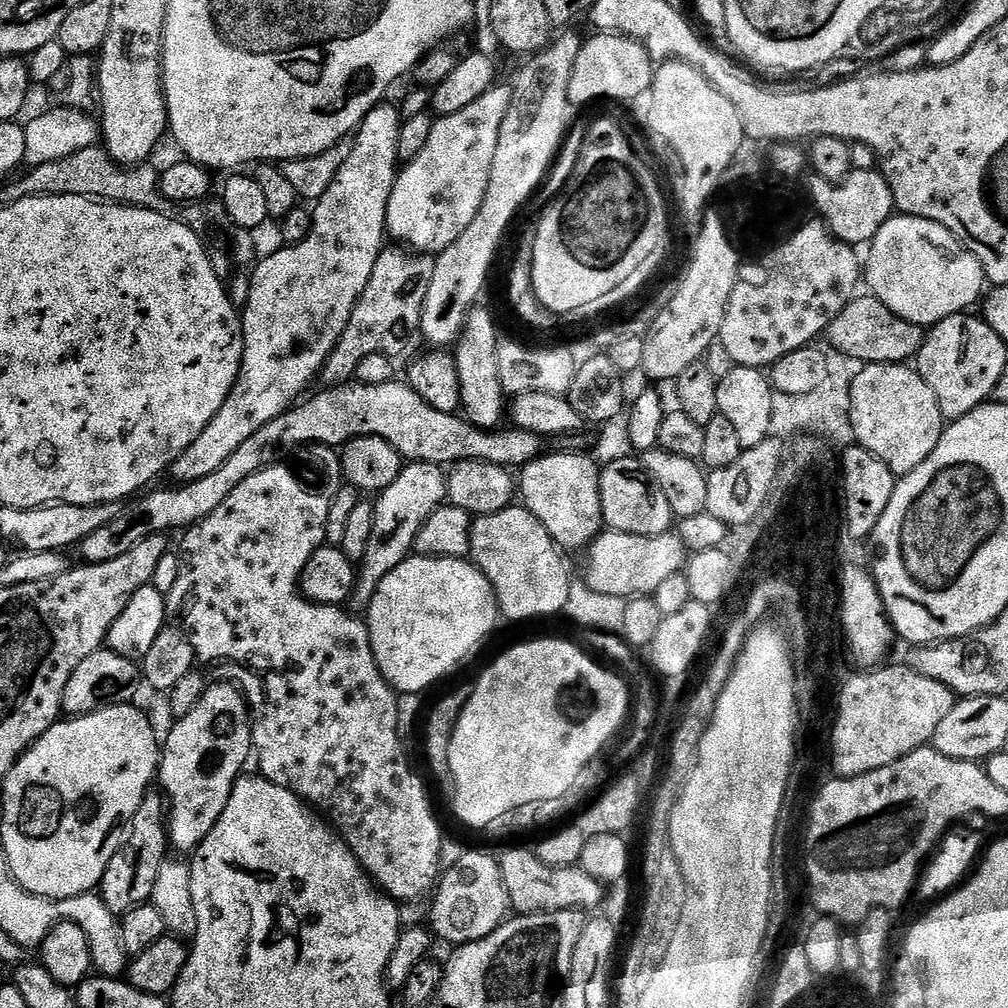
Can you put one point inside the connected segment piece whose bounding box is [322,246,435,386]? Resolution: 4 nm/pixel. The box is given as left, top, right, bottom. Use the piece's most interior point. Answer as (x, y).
(387, 314)

